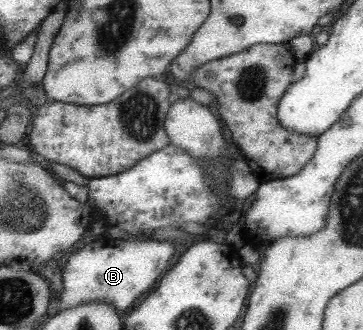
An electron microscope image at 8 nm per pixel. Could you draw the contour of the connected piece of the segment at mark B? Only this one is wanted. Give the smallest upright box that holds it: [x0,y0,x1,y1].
[58,238,173,312]

